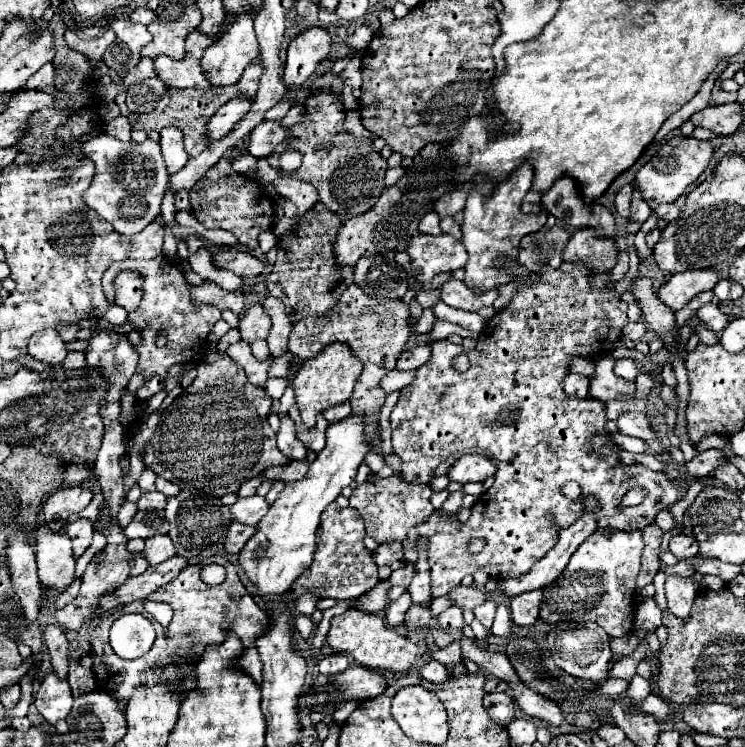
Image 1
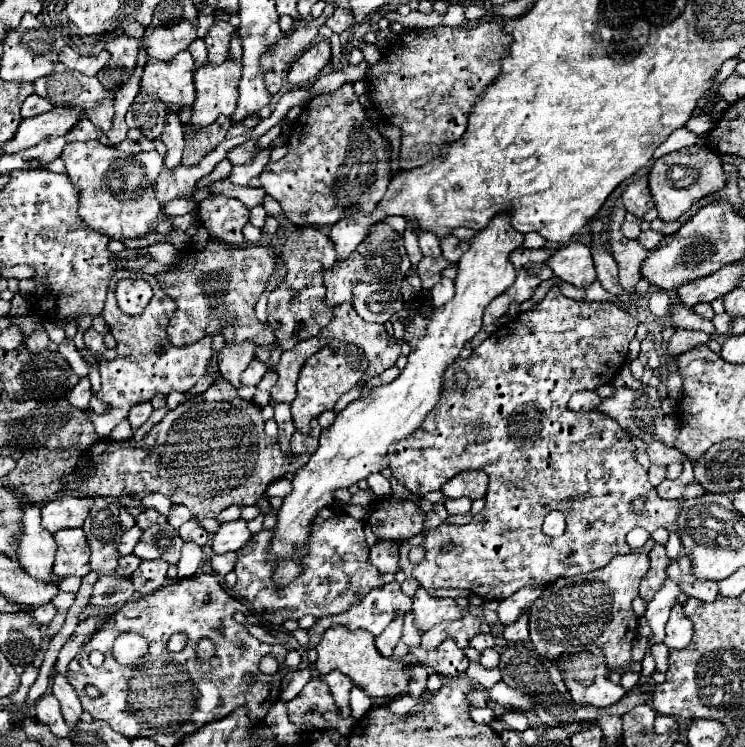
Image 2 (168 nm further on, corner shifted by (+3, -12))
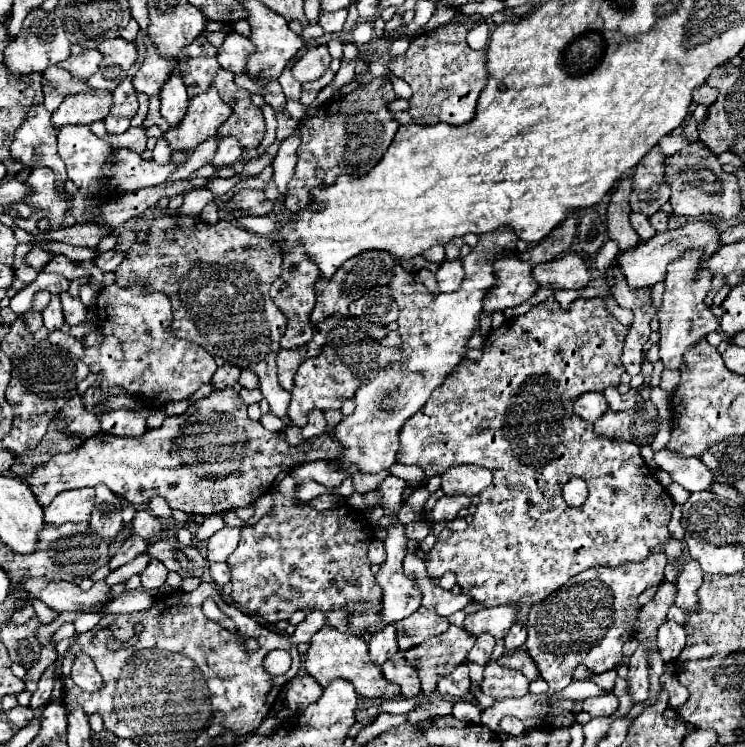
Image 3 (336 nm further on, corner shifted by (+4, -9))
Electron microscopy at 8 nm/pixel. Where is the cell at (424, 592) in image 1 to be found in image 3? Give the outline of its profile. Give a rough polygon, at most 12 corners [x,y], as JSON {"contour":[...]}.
{"contour":[[421,607],[397,621],[399,651],[449,629],[449,621]]}

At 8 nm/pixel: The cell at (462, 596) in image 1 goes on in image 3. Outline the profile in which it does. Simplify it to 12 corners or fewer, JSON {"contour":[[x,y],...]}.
{"contour":[[461,627],[403,653],[423,697],[461,665],[475,639]]}

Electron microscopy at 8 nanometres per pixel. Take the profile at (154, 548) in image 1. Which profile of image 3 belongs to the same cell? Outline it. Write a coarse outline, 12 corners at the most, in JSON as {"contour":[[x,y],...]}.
{"contour":[[151,561],[141,573],[143,587],[157,591],[167,579],[167,567]]}

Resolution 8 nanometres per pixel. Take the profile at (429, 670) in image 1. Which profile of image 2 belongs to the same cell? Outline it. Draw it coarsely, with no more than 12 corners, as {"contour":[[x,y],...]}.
{"contour":[[424,666],[412,668],[408,694],[420,698],[426,690],[428,672]]}

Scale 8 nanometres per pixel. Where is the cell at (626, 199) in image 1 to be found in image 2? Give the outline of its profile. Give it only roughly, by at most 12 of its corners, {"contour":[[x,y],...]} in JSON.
{"contour":[[626,214],[622,232],[626,238],[638,238],[640,222]]}

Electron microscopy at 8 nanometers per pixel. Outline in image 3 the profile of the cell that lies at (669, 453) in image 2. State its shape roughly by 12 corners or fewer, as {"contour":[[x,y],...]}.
{"contour":[[669,449],[653,461],[691,493],[711,491],[715,475],[697,457]]}

